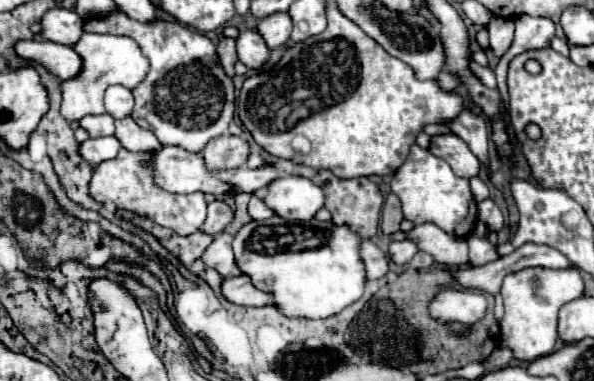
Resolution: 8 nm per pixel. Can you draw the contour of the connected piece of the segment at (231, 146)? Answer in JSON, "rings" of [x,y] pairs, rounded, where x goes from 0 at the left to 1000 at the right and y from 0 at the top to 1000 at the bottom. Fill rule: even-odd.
{"rings":[[[369,357],[345,383],[348,446],[392,446],[416,425],[419,378],[402,357]]]}

